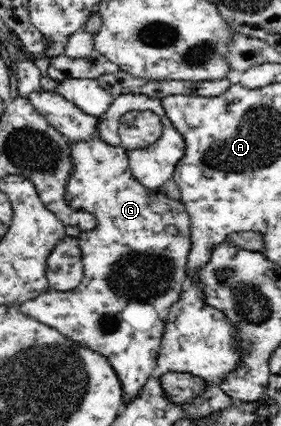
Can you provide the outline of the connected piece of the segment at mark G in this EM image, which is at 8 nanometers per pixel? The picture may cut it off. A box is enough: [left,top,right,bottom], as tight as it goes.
[19,111,191,405]

